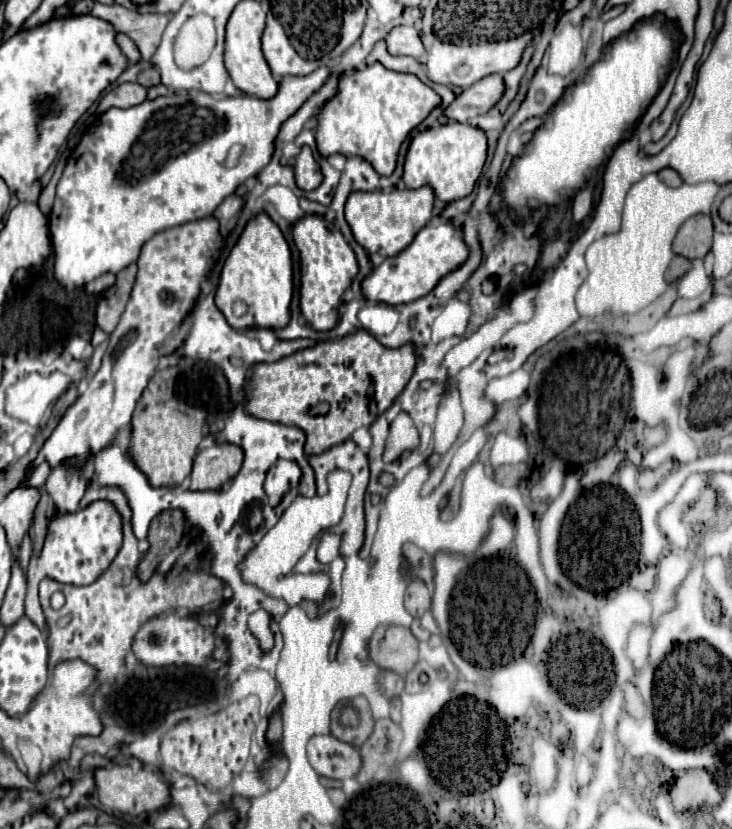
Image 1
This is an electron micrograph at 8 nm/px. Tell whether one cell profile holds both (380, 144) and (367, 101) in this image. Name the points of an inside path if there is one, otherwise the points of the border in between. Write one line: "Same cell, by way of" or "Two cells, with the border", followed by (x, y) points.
Same cell, by way of (384, 133)

